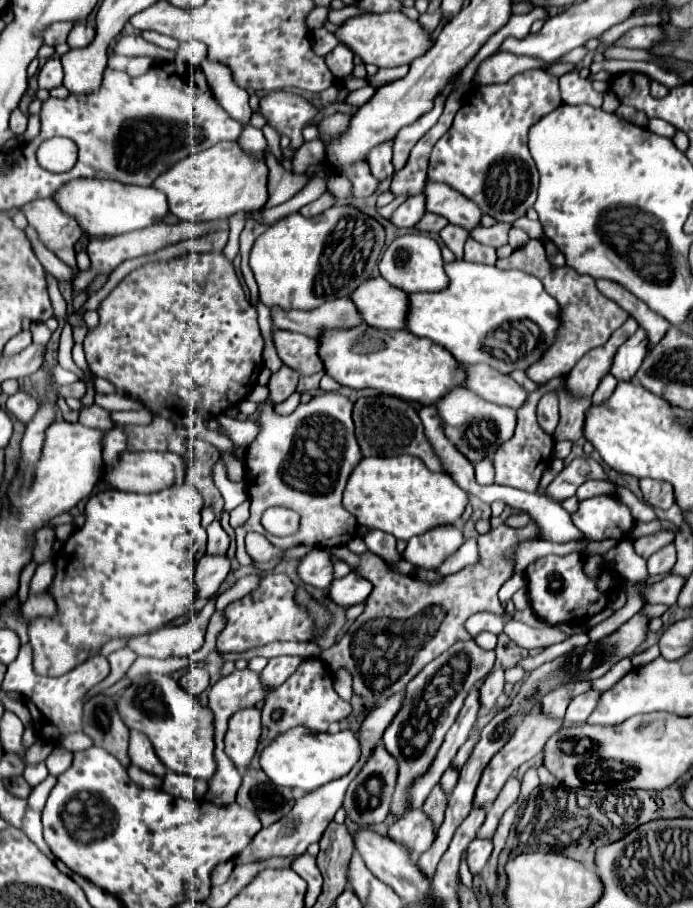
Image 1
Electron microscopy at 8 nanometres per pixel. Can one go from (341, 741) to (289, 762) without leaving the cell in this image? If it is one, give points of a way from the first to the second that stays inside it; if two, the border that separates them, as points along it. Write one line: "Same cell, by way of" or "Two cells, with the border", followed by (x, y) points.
Same cell, by way of (299, 756)

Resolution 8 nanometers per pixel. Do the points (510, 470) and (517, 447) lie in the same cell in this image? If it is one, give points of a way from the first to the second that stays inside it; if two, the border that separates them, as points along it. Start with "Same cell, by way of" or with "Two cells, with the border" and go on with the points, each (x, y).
Same cell, by way of (510, 458)

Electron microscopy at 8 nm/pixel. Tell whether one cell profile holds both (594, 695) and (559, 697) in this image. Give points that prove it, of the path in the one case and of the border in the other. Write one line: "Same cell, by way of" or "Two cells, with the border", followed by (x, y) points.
Two cells, with the border (563, 719), (567, 707), (570, 705), (570, 702), (576, 696), (579, 696), (580, 694), (588, 692), (588, 690), (592, 689)

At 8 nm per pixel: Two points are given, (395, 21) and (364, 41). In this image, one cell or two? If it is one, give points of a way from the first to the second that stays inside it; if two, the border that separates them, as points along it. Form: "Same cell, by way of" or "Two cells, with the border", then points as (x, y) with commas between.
Same cell, by way of (376, 28)

